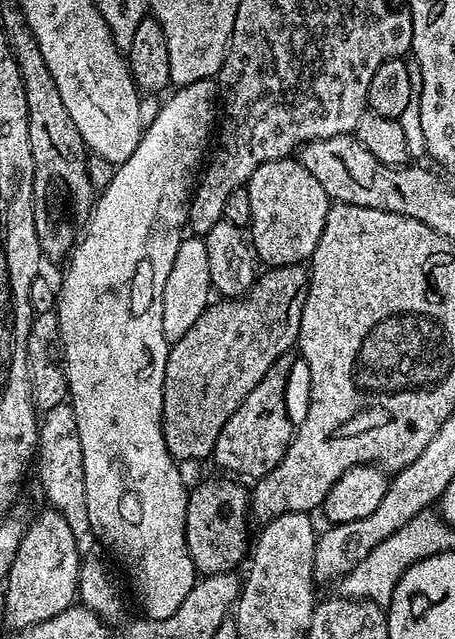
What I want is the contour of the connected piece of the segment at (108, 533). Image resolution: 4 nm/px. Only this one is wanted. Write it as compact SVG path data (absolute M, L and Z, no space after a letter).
M215 79L182 84L175 91L176 93L168 101L164 100L160 104L157 117L148 127L145 127L144 135L138 142L138 150L134 150L134 154L130 154L130 158L126 158L126 162L122 162L117 167L114 178L110 178L110 186L103 188L95 197L92 212L88 215L88 223L82 229L83 235L72 245L72 251L67 257L68 269L65 270L64 277L58 280L55 307L60 331L60 347L68 379L68 400L77 422L79 441L82 442L86 511L90 518L90 526L96 536L97 545L101 549L104 547L110 555L120 559L120 564L124 567L133 590L136 591L136 600L144 611L141 613L150 620L170 618L170 614L174 614L174 610L178 610L178 606L186 602L186 594L190 594L190 590L196 585L198 579L194 562L186 550L186 530L184 529L190 488L189 485L184 485L184 476L180 473L181 465L173 460L166 450L166 438L162 430L166 358L170 347L170 342L162 334L162 290L166 290L166 277L170 274L170 266L174 266L174 254L178 254L178 246L182 239L180 231L188 224L188 207L192 201L192 194L196 191L198 173L205 163L206 153L209 151L210 141L218 124L218 105L221 103L220 85Z

